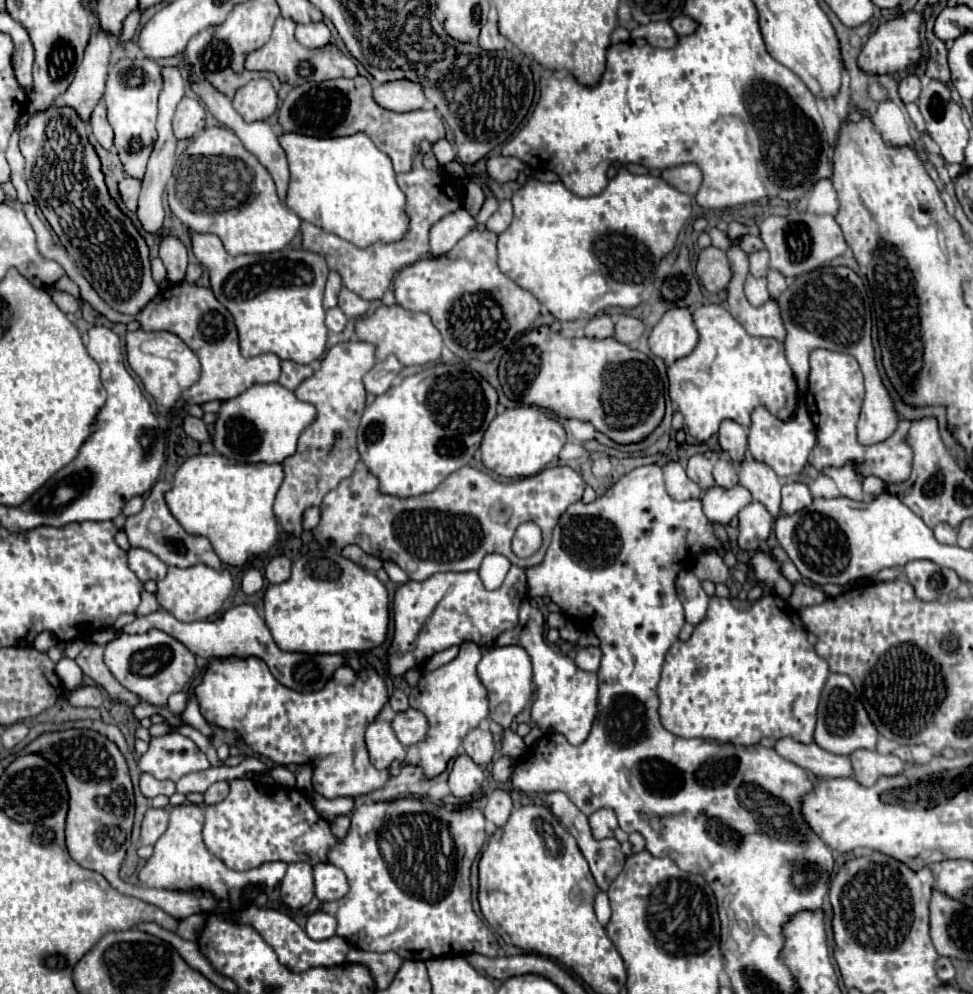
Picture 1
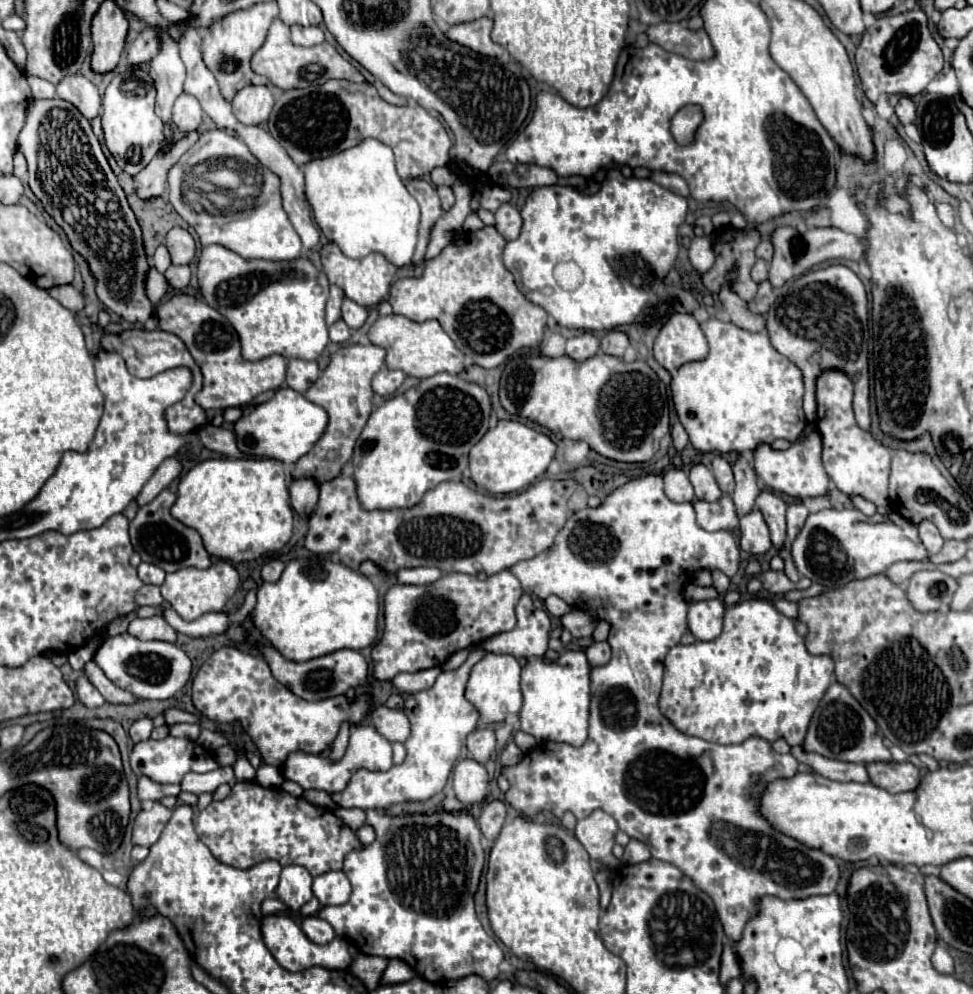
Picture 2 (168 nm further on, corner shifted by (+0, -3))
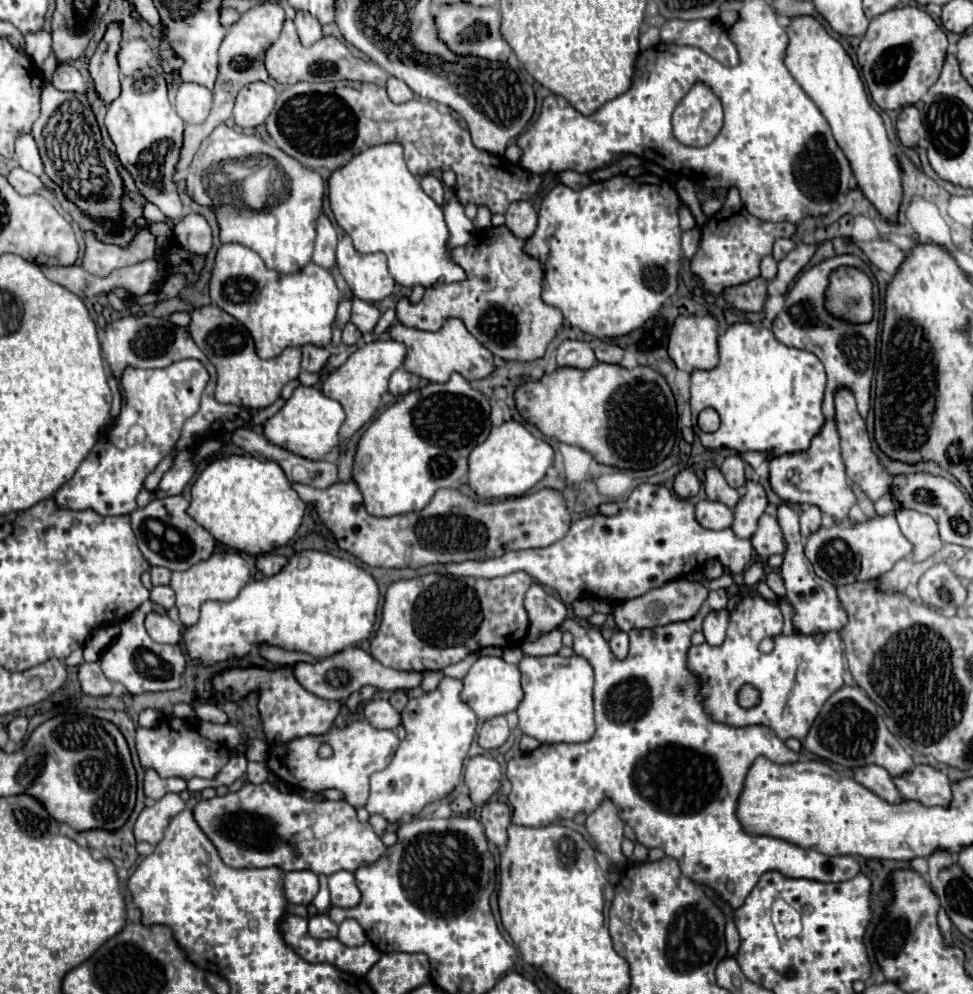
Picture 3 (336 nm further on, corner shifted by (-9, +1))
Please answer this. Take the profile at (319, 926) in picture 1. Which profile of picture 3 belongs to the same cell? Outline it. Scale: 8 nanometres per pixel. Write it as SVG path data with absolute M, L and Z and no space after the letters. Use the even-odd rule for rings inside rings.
M318 913L308 919L308 933L314 939L332 939L338 935L338 925L334 921L330 921L330 917L326 913Z

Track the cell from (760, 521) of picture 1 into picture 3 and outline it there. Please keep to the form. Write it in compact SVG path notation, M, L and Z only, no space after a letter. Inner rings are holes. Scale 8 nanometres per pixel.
M762 515L760 517L758 531L752 537L752 545L754 545L756 553L762 559L768 559L774 553L782 555L786 551L784 537L782 537L782 529L780 529L776 517L770 517L770 515Z

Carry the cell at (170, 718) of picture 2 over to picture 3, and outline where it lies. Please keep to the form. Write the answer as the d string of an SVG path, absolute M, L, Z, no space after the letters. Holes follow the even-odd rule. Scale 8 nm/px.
M198 705L196 707L196 715L198 715L198 719L202 719L202 721L210 721L210 723L228 723L228 715L220 709L220 707L216 707L216 705Z

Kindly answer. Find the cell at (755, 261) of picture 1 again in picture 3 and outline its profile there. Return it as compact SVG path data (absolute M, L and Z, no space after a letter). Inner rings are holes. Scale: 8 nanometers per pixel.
M772 255L764 257L764 259L762 259L762 265L760 265L760 271L762 271L760 275L762 275L764 279L768 279L768 281L770 281L772 277L776 277L776 265L778 265L778 263L774 261L774 257L772 257Z

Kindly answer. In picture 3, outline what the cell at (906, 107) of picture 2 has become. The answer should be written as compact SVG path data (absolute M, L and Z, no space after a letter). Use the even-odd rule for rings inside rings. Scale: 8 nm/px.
M908 105L900 111L898 123L896 123L896 133L904 147L918 149L918 129L922 126L922 114L916 107Z

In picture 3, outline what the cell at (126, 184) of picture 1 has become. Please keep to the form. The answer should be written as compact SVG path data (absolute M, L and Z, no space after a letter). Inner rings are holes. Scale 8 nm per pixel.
M260 3L256 5L256 9L248 9L238 23L234 23L228 29L228 35L224 37L222 45L220 45L220 53L218 53L218 79L214 83L214 107L210 111L210 115L206 117L204 123L200 125L186 125L184 129L184 147L180 153L180 161L176 165L176 169L184 169L190 165L196 149L200 147L202 139L206 139L210 135L210 131L224 123L226 119L232 117L232 107L234 107L234 99L238 95L238 91L246 85L246 83L254 83L254 81L268 81L268 71L264 67L264 53L266 49L278 39L280 29L286 21L286 13L282 9L280 3Z

